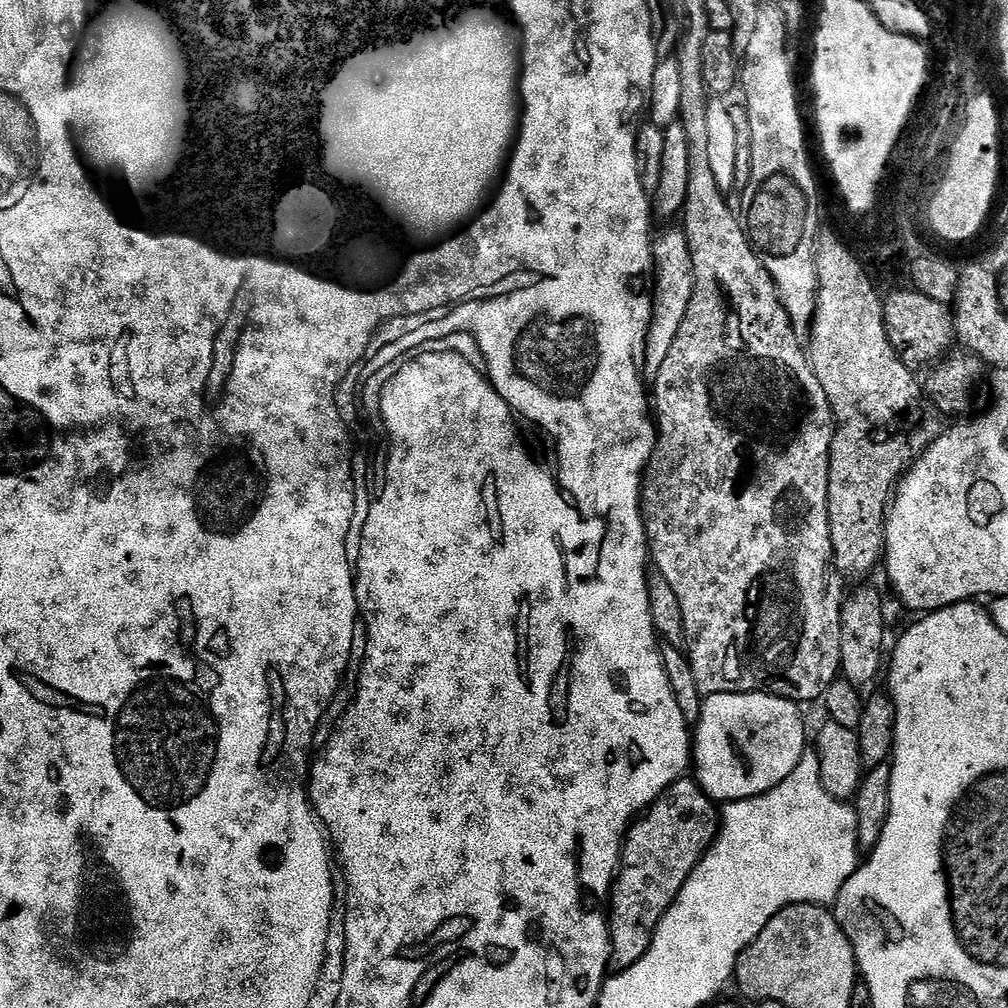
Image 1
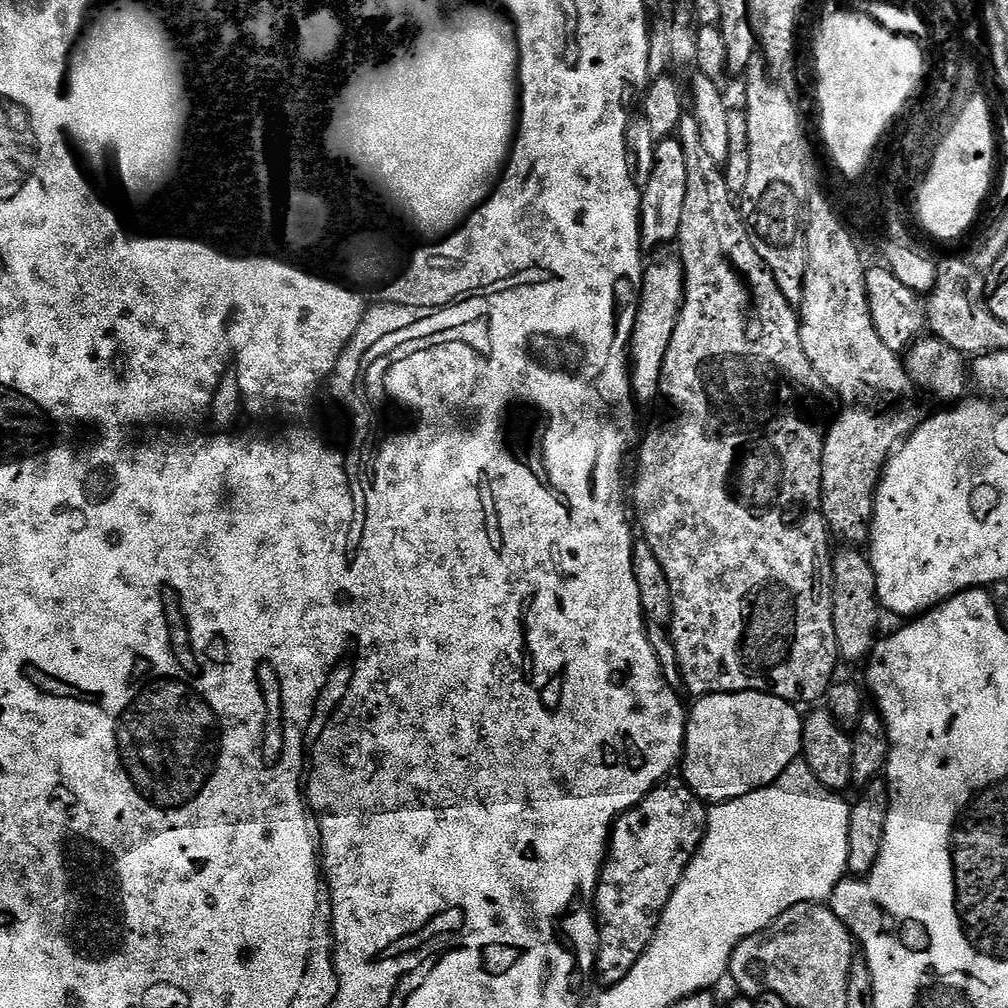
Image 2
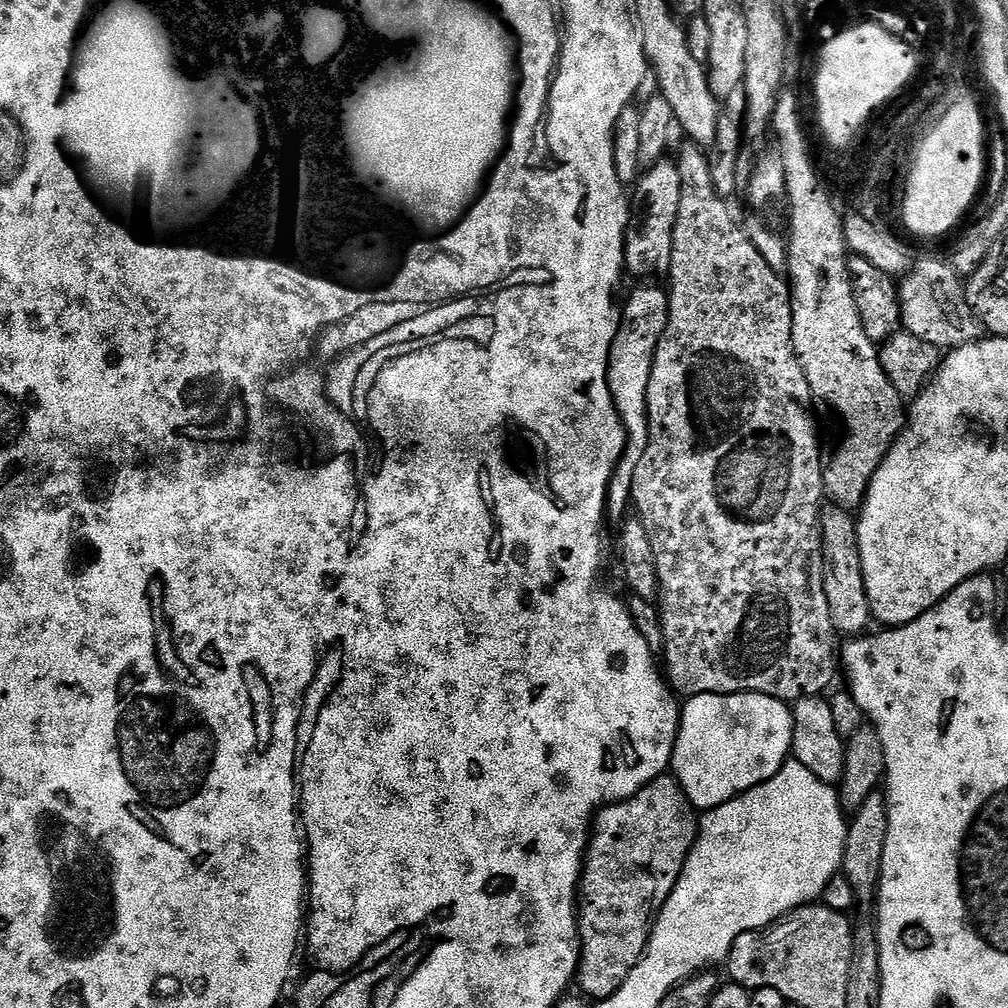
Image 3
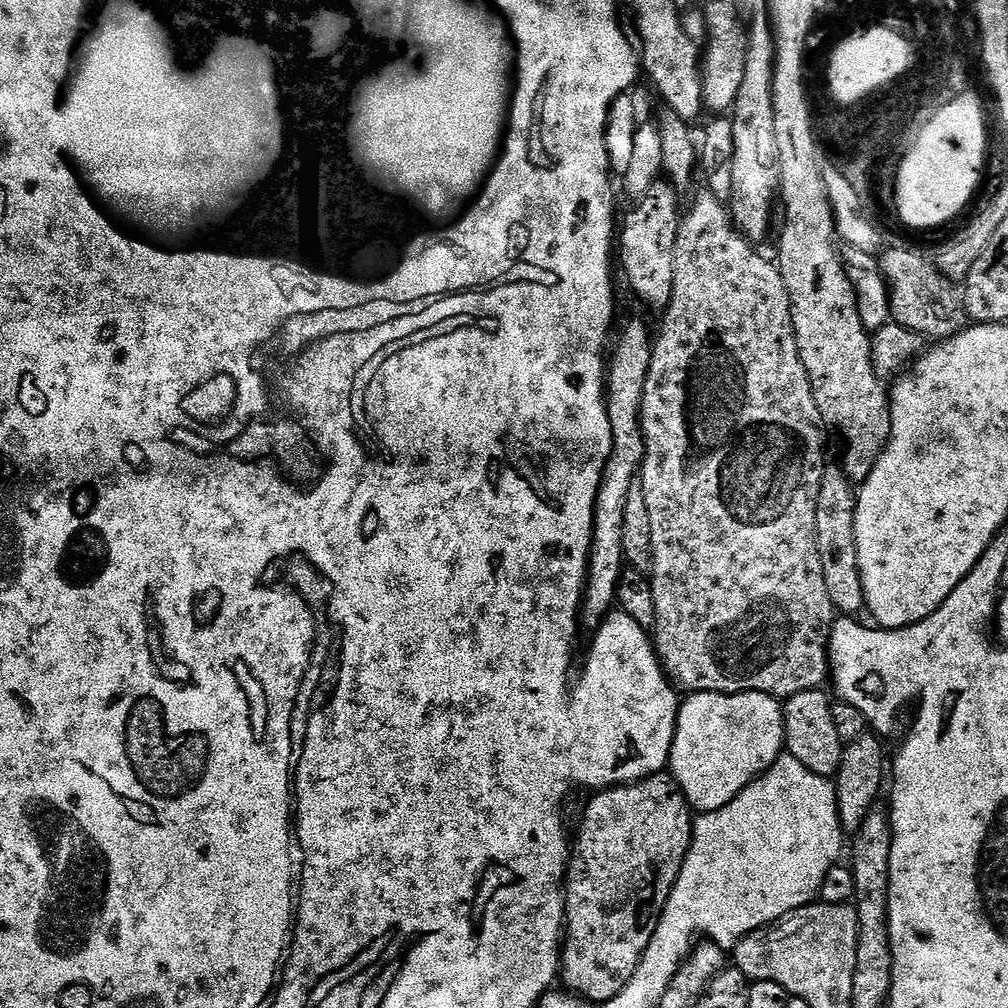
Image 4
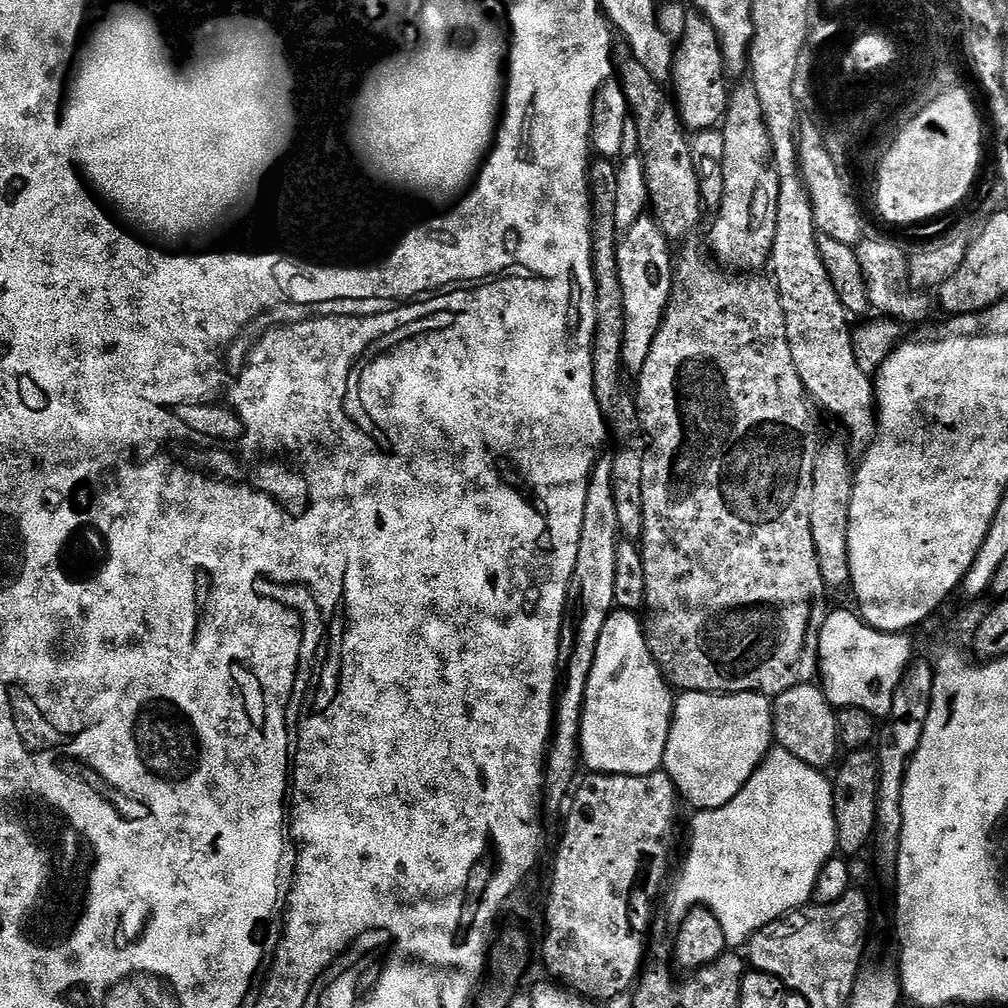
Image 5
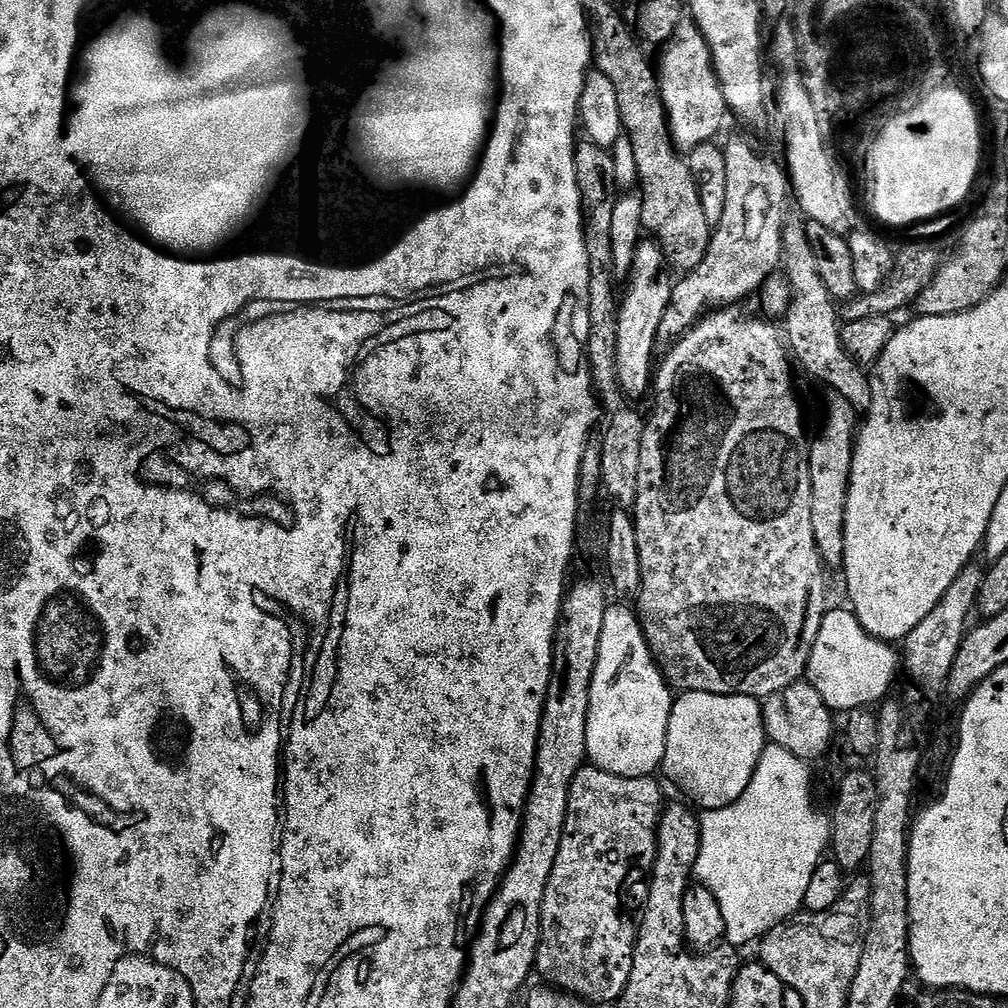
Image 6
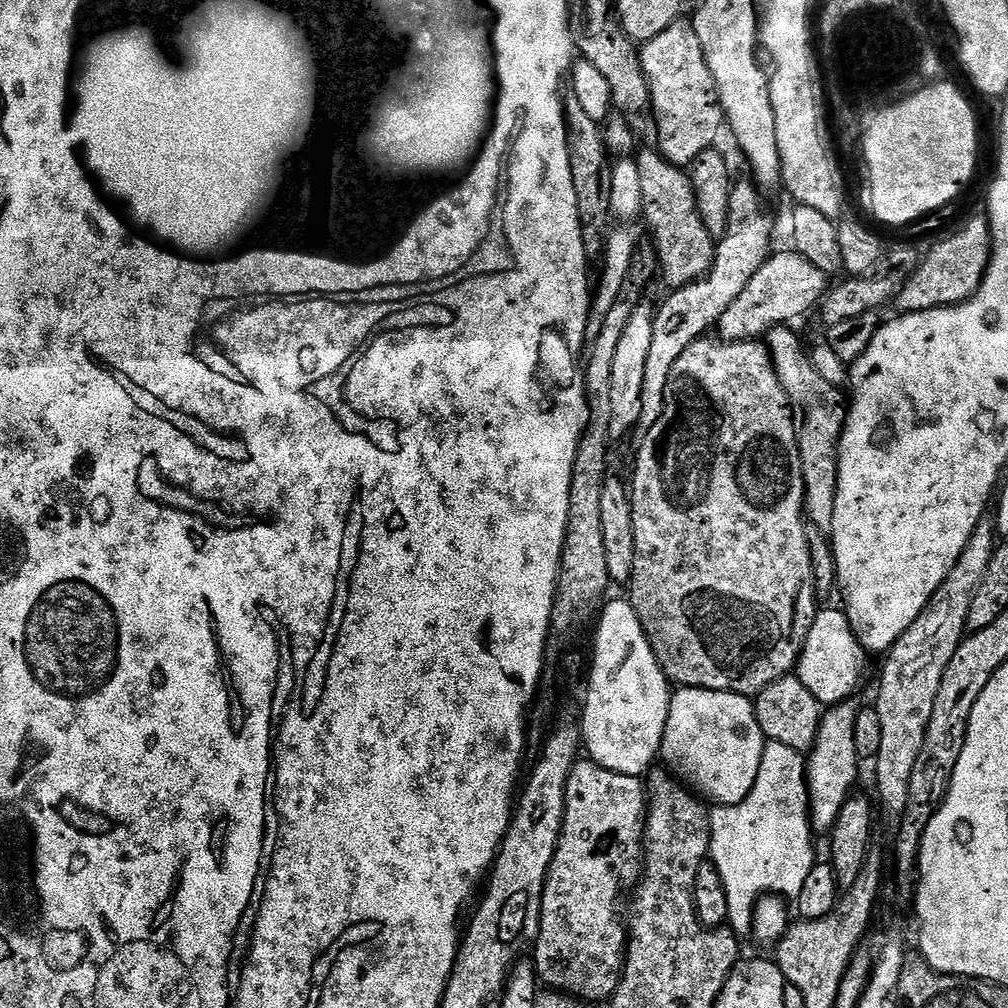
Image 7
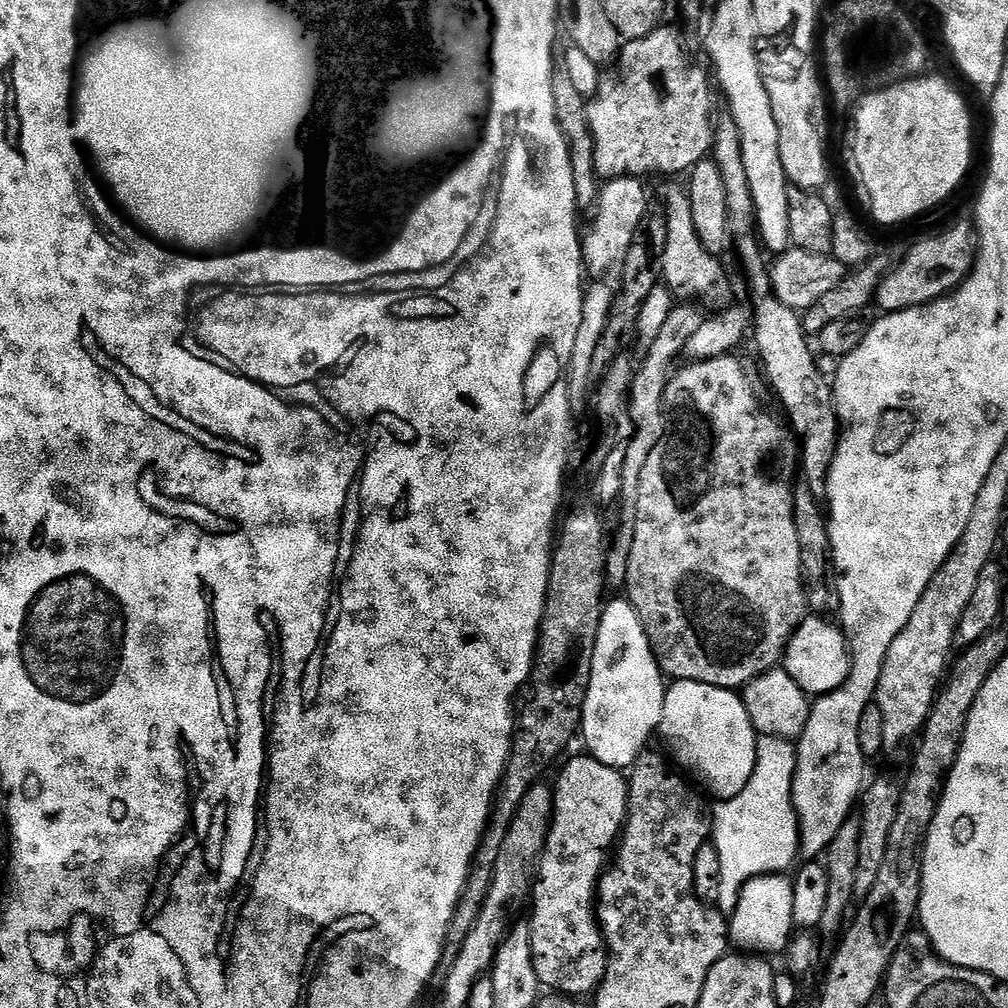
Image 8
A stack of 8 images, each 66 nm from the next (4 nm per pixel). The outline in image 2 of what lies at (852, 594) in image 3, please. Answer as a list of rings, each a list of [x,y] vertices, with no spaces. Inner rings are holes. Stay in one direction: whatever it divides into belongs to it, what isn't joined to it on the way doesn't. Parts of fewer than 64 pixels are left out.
[[[845,548],[833,555],[832,561],[832,609],[836,644],[843,661],[863,661],[875,647],[878,638],[876,628],[882,612],[877,598],[877,578],[867,555],[856,548]]]

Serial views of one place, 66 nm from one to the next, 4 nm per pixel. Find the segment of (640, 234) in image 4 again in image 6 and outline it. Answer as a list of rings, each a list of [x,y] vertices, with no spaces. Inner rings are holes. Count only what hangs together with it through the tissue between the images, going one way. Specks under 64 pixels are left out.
[[[642,240],[635,251],[632,268],[627,282],[628,288],[625,296],[621,297],[617,319],[616,342],[616,368],[618,382],[626,398],[637,402],[648,390],[651,389],[654,378],[654,350],[658,327],[669,308],[672,289],[674,287],[671,269],[659,244],[652,240]]]

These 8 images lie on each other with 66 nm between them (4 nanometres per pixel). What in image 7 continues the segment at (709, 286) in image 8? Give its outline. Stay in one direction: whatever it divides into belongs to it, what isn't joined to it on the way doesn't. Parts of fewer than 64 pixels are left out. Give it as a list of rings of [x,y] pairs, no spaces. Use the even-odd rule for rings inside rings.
[[[655,147],[635,153],[639,182],[642,185],[642,220],[652,231],[650,243],[656,248],[658,272],[669,289],[684,288],[700,280],[712,268],[717,241],[706,230],[694,198],[691,175],[681,165],[672,164]]]

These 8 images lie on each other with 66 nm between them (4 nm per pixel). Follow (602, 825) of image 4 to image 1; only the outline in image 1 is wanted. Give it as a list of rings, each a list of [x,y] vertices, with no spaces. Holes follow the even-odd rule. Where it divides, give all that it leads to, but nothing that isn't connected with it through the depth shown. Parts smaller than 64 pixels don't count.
[[[681,778],[665,790],[655,802],[629,827],[628,834],[622,849],[623,867],[614,877],[610,893],[612,912],[608,916],[608,926],[612,937],[611,967],[616,970],[629,968],[646,954],[652,945],[652,936],[660,919],[670,910],[676,901],[676,895],[690,878],[690,874],[698,866],[708,850],[708,845],[716,838],[718,831],[718,808],[707,794],[702,791],[699,784],[692,778]]]

